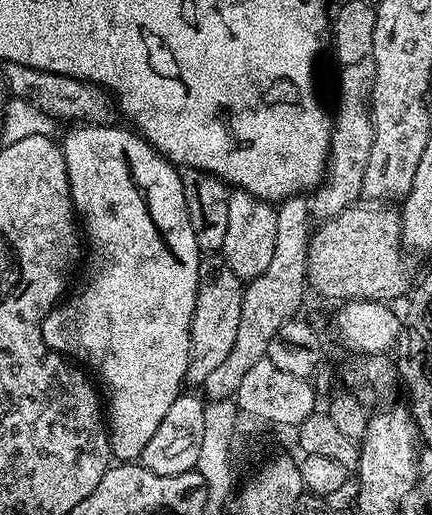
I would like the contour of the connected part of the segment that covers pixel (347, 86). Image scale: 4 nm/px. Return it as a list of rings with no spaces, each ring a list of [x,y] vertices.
[[[372,56],[363,58],[363,62],[351,62],[340,69],[337,76],[337,105],[331,108],[331,146],[329,147],[329,164],[325,167],[325,178],[312,193],[309,210],[314,221],[330,220],[347,210],[352,204],[362,199],[363,174],[367,170],[367,158],[371,155],[373,141],[373,123],[369,117],[369,102],[373,99],[375,86],[375,62]]]

